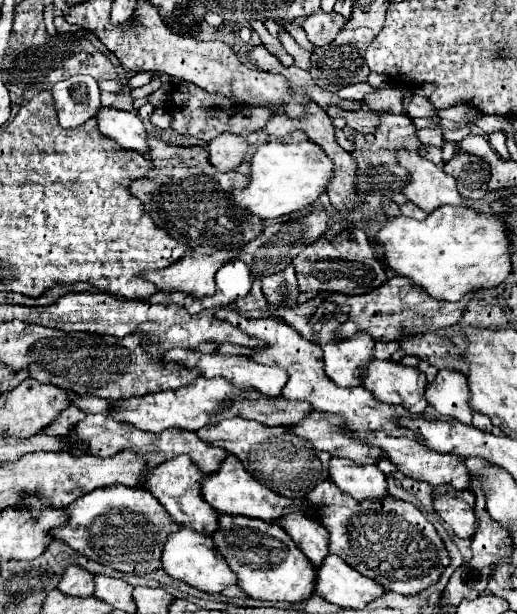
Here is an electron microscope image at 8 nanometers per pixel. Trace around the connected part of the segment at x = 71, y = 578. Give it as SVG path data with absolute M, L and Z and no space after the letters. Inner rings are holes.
M68 566L58 584L58 590L68 596L90 596L94 594L94 574L80 566Z

